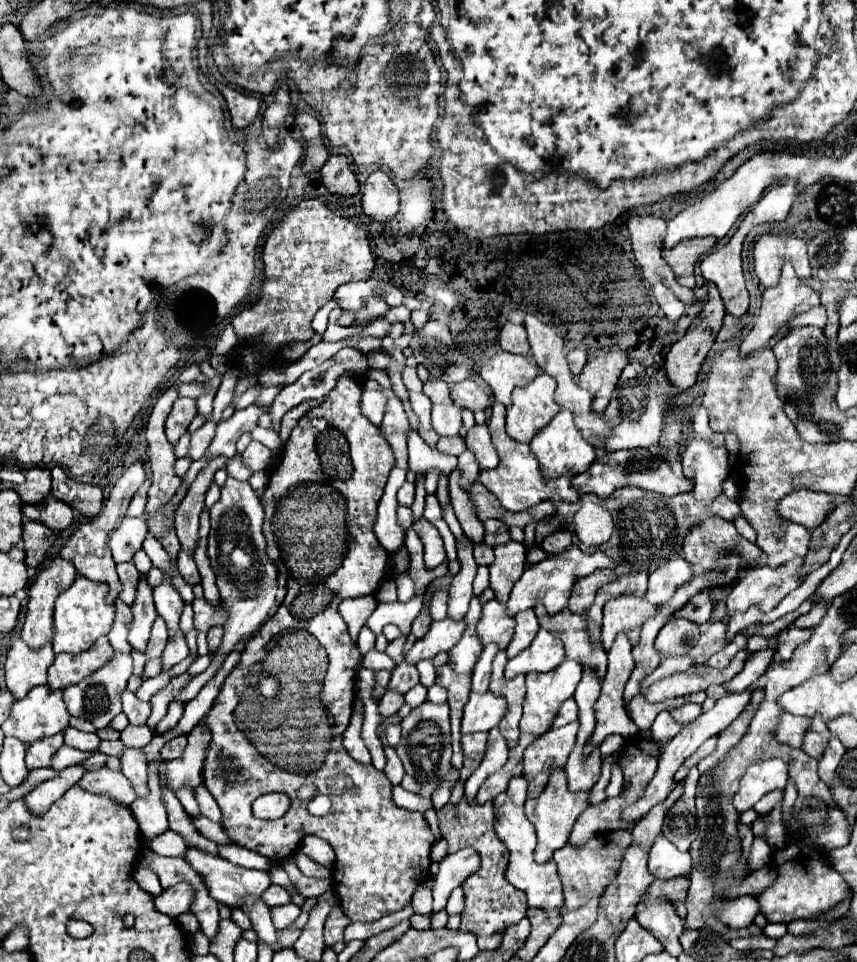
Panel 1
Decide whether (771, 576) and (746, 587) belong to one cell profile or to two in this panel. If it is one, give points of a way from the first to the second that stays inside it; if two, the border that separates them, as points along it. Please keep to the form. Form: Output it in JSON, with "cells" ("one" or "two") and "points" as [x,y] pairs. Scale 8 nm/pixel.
{"cells":"one","points":[[759,587]]}

